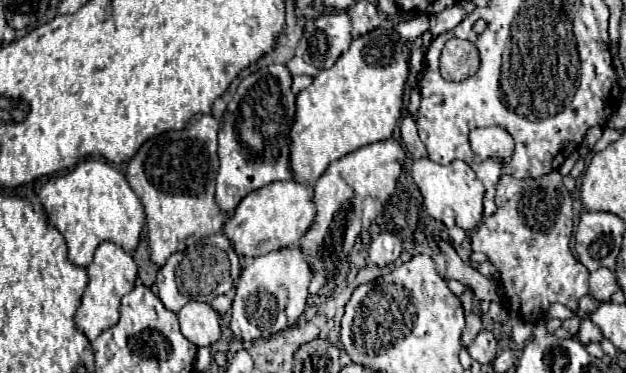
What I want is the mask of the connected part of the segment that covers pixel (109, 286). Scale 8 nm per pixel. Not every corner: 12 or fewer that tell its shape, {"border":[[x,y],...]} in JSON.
{"border":[[105,241],[87,267],[75,325],[89,341],[119,321],[137,265]]}

